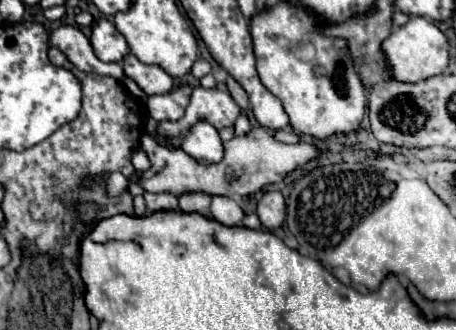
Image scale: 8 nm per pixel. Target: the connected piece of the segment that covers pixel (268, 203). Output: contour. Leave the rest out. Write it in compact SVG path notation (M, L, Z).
M266 192L260 200L258 200L258 210L256 210L260 222L264 228L274 230L280 228L284 218L286 218L286 204L284 204L284 196L280 192Z

